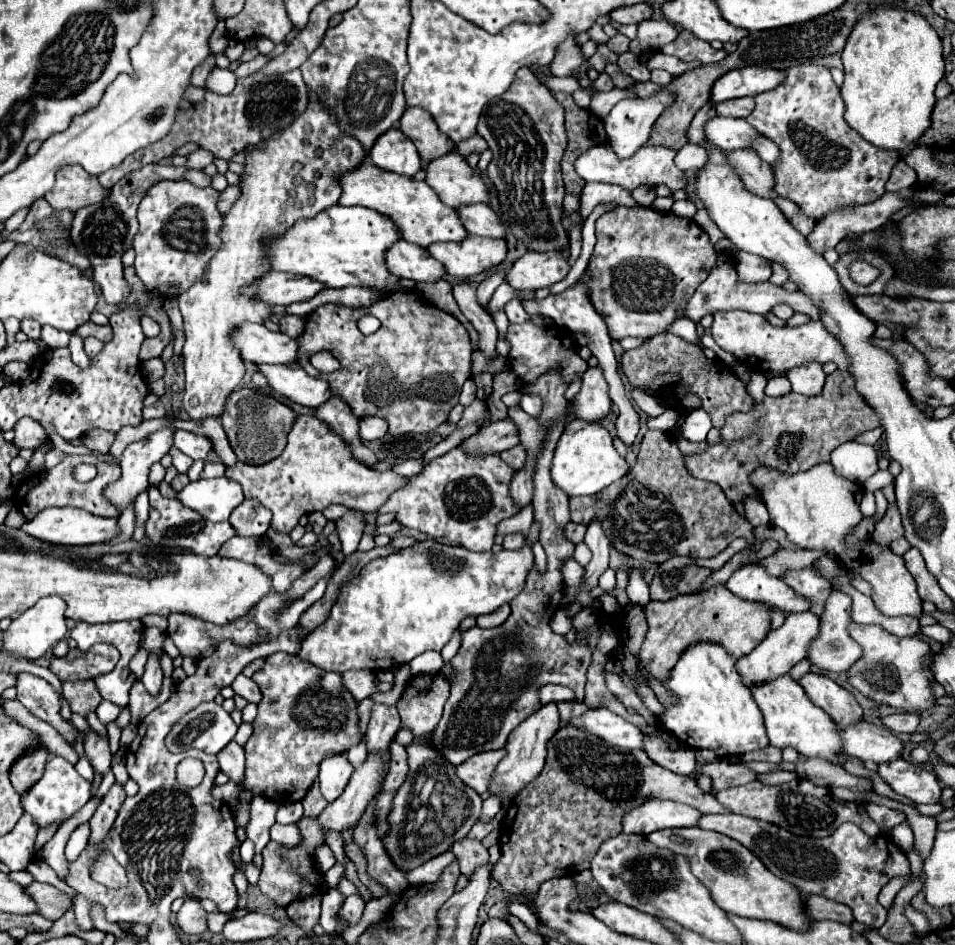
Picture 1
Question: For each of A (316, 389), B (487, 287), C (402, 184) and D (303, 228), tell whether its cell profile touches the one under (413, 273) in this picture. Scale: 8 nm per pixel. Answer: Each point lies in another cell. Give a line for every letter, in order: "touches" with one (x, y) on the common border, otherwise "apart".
A: apart
B: apart
C: touches (413, 243)
D: touches (386, 263)

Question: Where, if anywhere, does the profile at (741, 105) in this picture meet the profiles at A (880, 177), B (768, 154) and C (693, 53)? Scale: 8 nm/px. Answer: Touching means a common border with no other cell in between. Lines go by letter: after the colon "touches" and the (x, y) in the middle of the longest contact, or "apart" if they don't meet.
A: touches (753, 108)
B: apart
C: apart

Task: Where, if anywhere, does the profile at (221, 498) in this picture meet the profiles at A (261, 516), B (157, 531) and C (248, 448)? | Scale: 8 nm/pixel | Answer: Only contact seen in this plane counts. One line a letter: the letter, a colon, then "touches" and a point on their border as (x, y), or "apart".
A: touches (235, 508)
B: touches (200, 513)
C: apart

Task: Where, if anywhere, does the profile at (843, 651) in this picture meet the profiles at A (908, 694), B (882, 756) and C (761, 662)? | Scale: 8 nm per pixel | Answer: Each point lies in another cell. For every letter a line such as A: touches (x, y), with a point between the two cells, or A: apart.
A: touches (856, 642)
B: apart
C: touches (814, 637)

